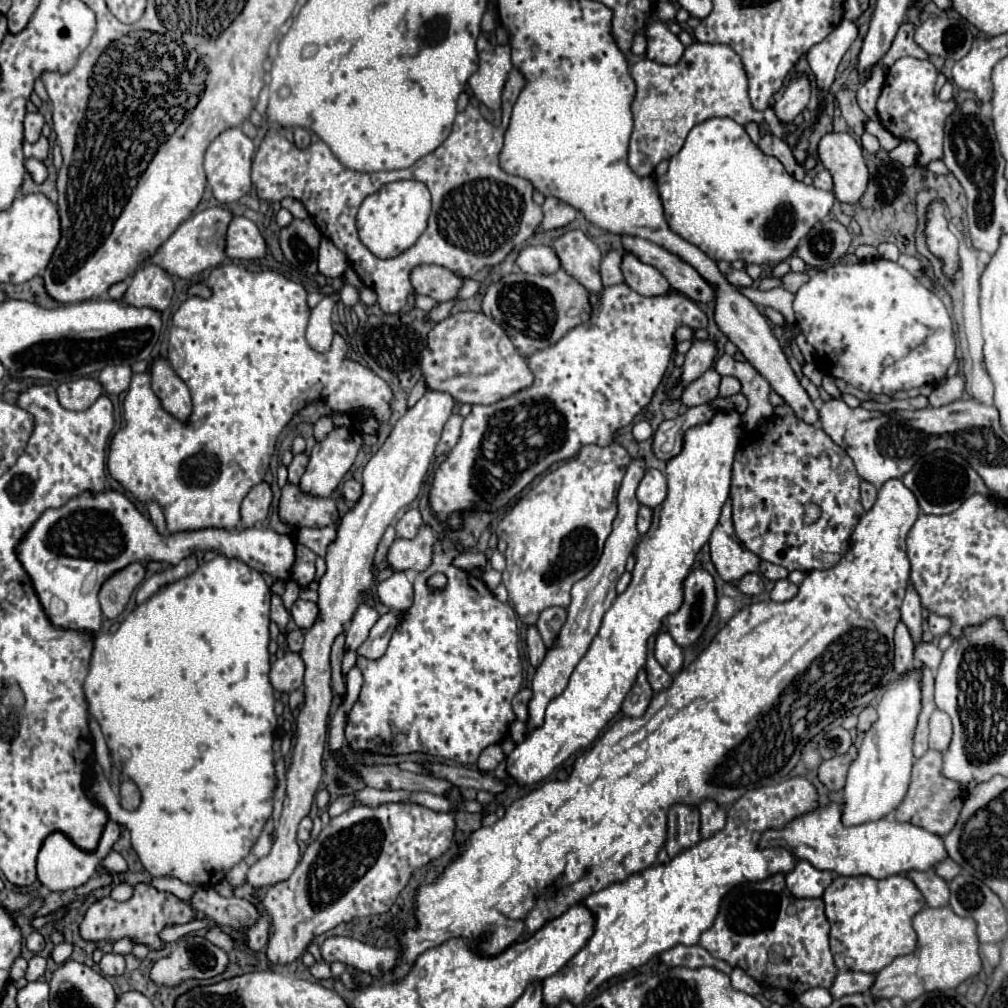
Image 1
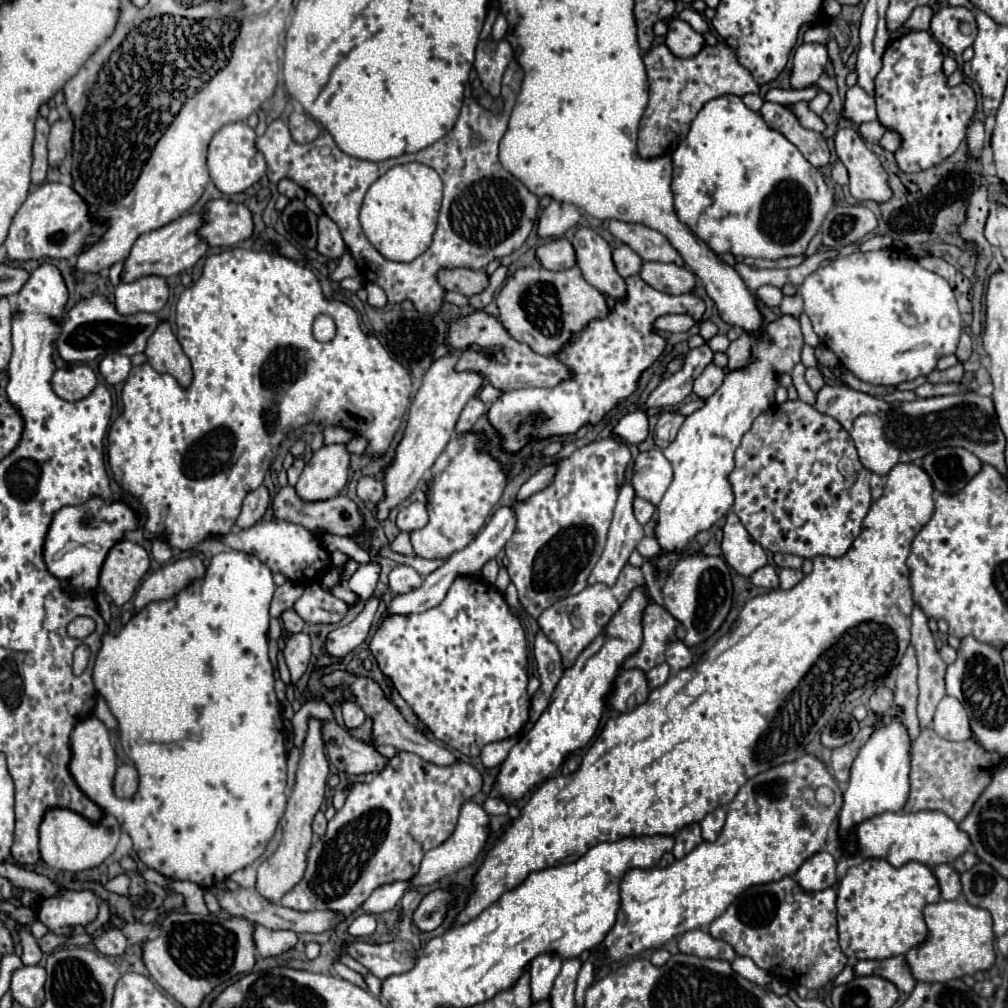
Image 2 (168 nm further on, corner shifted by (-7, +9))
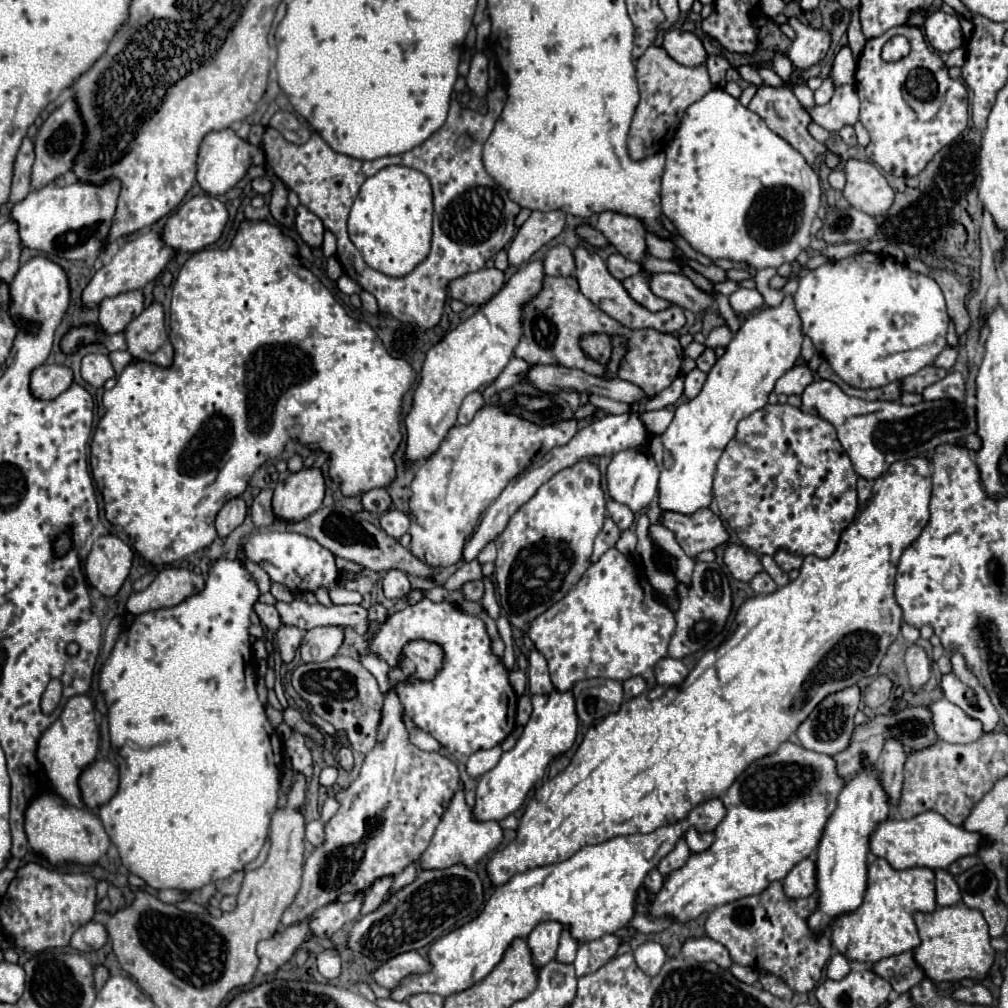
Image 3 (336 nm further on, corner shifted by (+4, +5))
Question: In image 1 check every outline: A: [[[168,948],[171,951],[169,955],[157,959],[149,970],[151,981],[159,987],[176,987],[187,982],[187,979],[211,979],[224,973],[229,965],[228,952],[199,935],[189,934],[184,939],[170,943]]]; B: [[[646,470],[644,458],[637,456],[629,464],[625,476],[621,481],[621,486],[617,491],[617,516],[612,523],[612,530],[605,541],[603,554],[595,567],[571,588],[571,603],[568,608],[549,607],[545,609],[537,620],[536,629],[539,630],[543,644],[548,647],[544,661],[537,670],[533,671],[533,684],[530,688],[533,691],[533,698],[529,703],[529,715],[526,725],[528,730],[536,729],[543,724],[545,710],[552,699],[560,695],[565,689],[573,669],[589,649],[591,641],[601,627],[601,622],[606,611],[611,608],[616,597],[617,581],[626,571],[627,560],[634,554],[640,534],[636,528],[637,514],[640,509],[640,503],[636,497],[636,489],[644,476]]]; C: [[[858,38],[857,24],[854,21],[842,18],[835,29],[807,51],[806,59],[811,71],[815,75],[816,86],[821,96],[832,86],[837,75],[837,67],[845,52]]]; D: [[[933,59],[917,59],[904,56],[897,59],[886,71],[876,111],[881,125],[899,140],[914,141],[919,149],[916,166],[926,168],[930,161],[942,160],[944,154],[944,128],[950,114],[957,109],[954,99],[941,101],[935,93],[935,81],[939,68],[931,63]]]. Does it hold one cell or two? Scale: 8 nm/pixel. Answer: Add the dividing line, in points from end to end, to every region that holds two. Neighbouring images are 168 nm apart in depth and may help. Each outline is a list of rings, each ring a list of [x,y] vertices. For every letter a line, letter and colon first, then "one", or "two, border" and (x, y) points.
A: one
B: two, border (568, 608), (566, 619), (556, 639), (548, 648)
C: one
D: one

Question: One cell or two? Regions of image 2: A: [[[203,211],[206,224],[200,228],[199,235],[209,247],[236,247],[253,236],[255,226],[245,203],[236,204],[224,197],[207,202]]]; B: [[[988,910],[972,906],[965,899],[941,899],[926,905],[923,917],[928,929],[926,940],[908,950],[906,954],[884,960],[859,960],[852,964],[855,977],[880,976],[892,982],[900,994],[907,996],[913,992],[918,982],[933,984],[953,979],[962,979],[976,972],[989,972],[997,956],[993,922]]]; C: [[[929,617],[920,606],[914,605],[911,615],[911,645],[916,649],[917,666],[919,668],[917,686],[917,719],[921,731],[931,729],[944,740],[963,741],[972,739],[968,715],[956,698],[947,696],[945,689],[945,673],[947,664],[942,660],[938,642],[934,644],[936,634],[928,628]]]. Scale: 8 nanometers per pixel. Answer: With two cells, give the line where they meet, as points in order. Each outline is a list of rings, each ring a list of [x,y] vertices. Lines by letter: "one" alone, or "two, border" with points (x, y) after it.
A: one
B: two, border (903, 955), (902, 957), (908, 967), (908, 971), (916, 983)
C: two, border (946, 694), (937, 703), (931, 719), (931, 728)

